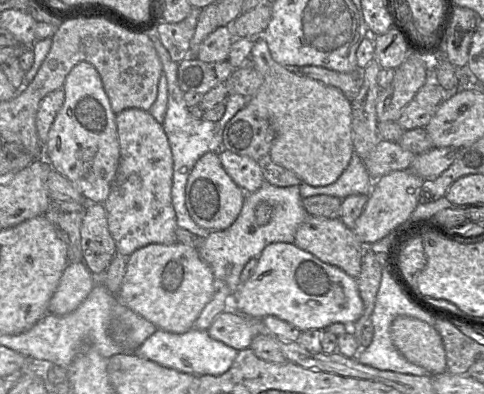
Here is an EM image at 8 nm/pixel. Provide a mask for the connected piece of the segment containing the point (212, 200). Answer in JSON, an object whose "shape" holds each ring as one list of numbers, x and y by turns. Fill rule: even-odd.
{"shape":[[208,152,195,164,189,174,185,190,185,204,194,222,211,231,229,228,238,218,246,197,221,165,219,154]]}

